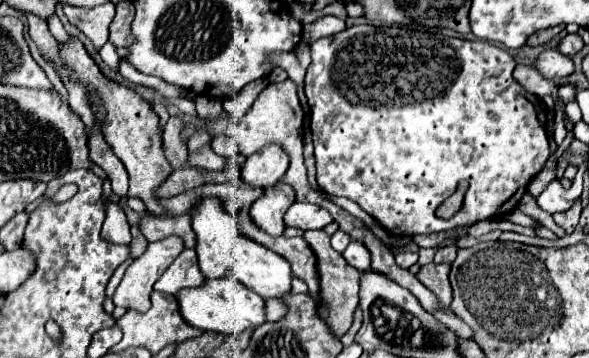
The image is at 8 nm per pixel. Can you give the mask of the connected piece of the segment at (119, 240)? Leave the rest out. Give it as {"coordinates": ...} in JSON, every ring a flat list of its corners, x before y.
{"coordinates":[[106,179,104,181,104,201,106,201,106,221,104,221,104,227,102,227,102,237,104,241,112,241,116,245,128,245,130,243,130,225,128,225,128,219,124,215,124,211,108,201,108,195,112,193,112,187,110,187,110,181]]}

